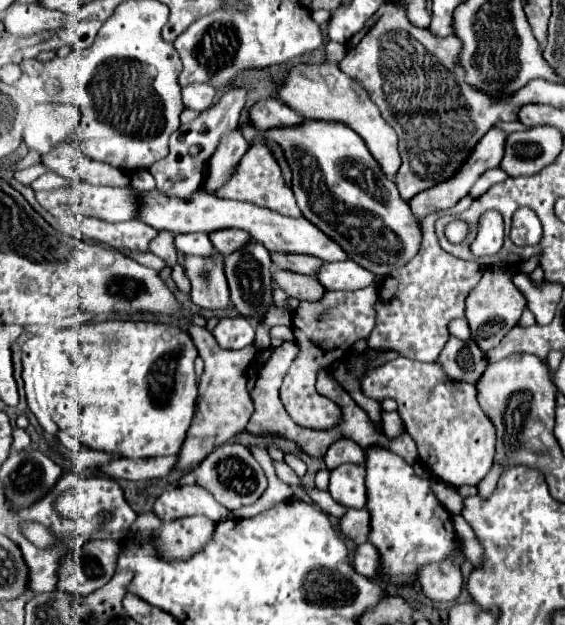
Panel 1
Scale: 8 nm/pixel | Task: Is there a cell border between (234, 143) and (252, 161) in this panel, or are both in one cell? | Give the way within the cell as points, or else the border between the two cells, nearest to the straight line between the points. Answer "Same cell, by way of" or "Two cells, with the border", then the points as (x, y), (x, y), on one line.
Two cells, with the border (215, 194), (217, 190), (221, 189), (221, 186), (228, 183), (229, 178), (233, 177), (241, 158), (248, 152), (250, 146)

